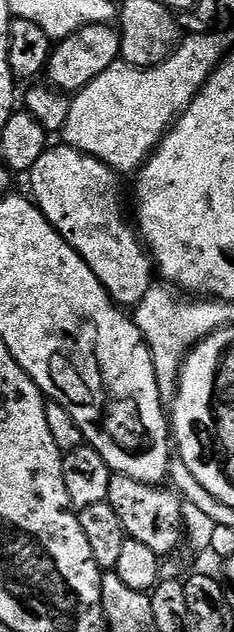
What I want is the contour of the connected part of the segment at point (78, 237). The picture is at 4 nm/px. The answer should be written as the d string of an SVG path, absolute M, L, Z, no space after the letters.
M58 145L48 148L33 164L30 197L53 229L85 260L93 276L101 280L112 302L134 308L153 284L153 259L129 221L128 211L123 211L120 175L93 156Z

